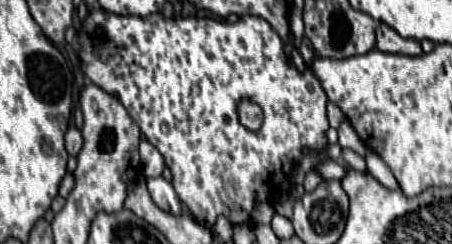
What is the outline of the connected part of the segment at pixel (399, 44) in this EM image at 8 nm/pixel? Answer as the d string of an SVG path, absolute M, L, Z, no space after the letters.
M383 22L377 26L377 50L393 52L393 54L407 54L407 56L423 54L421 44L417 40L401 38L393 28L389 28Z

